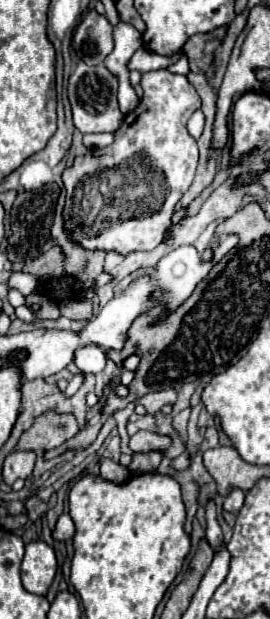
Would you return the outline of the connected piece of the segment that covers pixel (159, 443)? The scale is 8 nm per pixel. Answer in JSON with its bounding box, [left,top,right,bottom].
[128,431,172,453]

